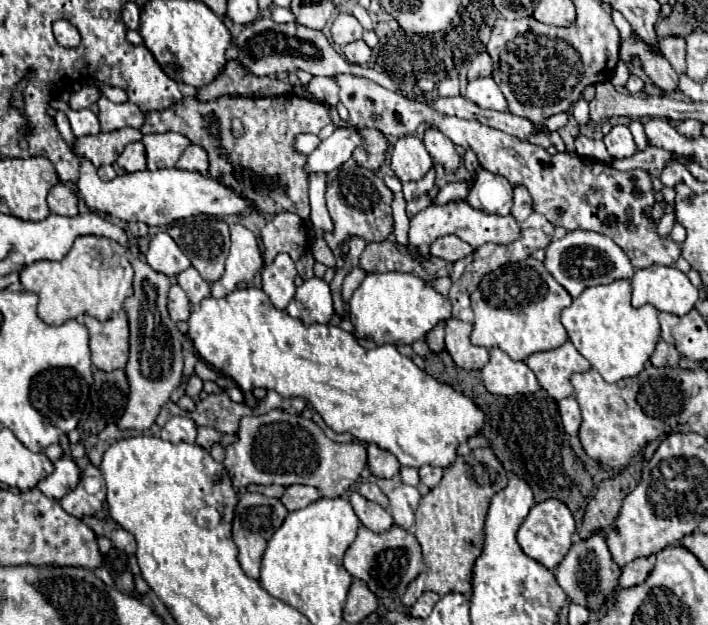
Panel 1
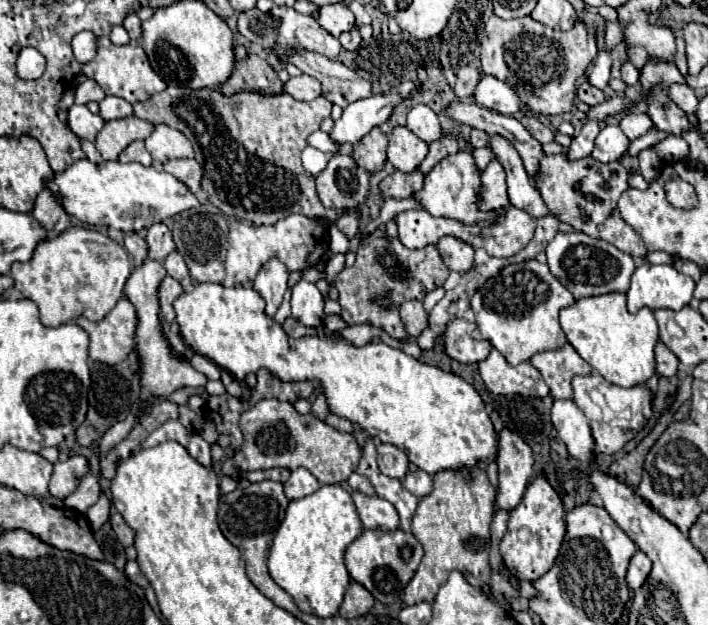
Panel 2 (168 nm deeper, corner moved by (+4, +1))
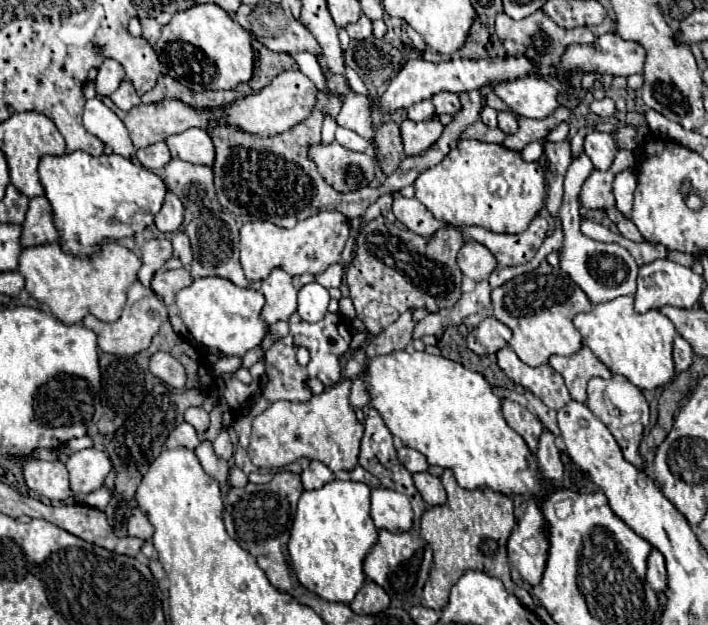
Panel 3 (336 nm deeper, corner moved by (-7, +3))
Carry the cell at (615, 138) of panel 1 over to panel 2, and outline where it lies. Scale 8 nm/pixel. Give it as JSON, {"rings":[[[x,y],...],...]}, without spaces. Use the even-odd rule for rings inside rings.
{"rings":[[[604,126],[596,136],[592,158],[598,162],[614,162],[628,150],[628,138],[618,126]]]}

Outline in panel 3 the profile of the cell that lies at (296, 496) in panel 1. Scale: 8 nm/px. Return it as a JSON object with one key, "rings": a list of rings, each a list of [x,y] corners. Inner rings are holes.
{"rings":[[[311,460],[309,468],[301,472],[301,482],[303,482],[305,490],[319,490],[327,482],[333,482],[333,480],[335,480],[333,472],[325,464],[321,464],[319,460]]]}

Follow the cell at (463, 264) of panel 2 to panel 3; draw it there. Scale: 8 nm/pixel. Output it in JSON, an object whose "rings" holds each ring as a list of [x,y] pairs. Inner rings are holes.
{"rings":[[[465,242],[457,254],[457,264],[465,276],[481,282],[487,278],[487,274],[491,274],[491,270],[495,270],[497,260],[485,246],[477,242]]]}

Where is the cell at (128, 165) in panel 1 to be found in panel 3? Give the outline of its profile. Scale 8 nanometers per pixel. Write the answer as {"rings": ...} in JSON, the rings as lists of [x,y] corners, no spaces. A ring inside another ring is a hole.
{"rings":[[[155,142],[147,148],[141,148],[135,158],[149,170],[161,170],[169,160],[171,160],[171,154],[165,146],[165,142]]]}

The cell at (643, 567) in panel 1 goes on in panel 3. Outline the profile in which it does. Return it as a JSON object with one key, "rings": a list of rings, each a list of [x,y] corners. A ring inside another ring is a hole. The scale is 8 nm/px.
{"rings":[[[653,548],[649,558],[647,558],[647,582],[655,592],[663,592],[667,586],[665,580],[667,580],[667,574],[665,574],[663,554]]]}

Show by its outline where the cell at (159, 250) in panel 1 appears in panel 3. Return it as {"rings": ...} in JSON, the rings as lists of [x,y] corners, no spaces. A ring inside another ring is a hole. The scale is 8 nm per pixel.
{"rings":[[[167,192],[167,202],[163,204],[163,210],[155,216],[155,226],[163,234],[173,234],[177,228],[181,228],[181,222],[183,222],[183,204],[173,192]]]}

